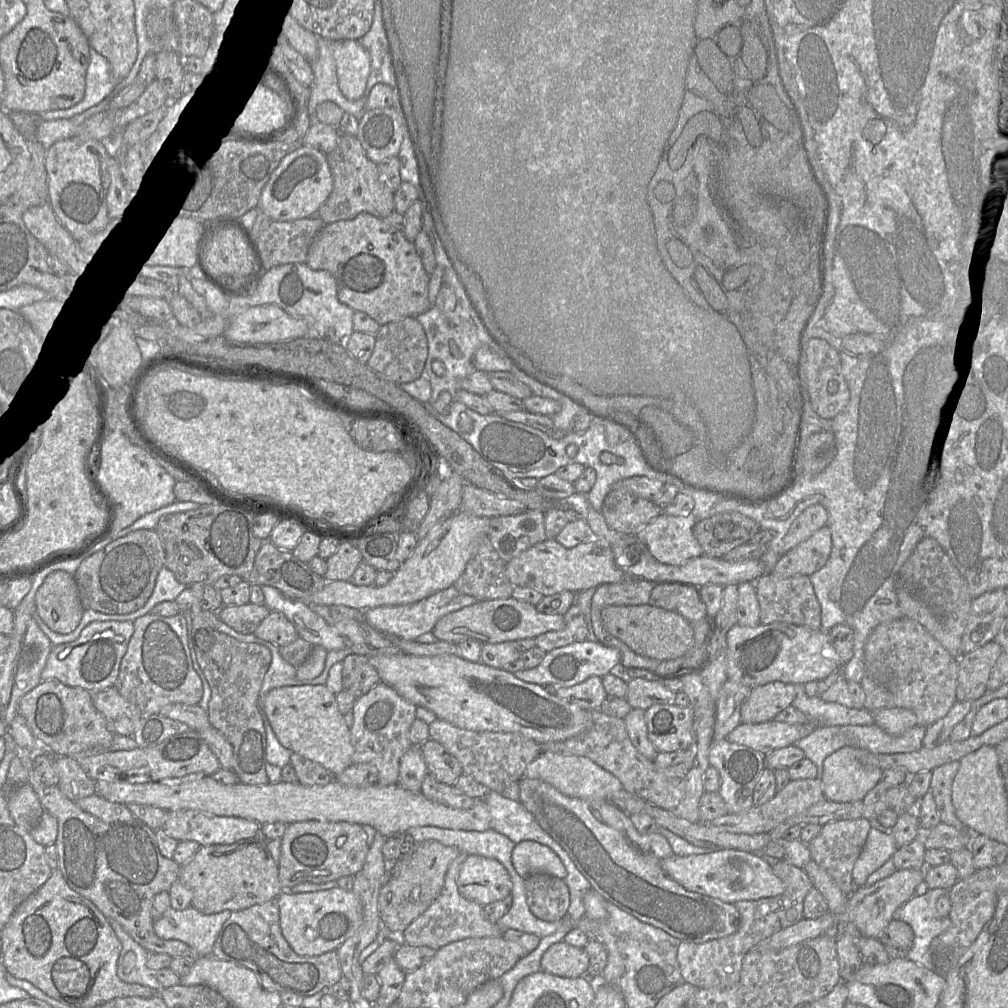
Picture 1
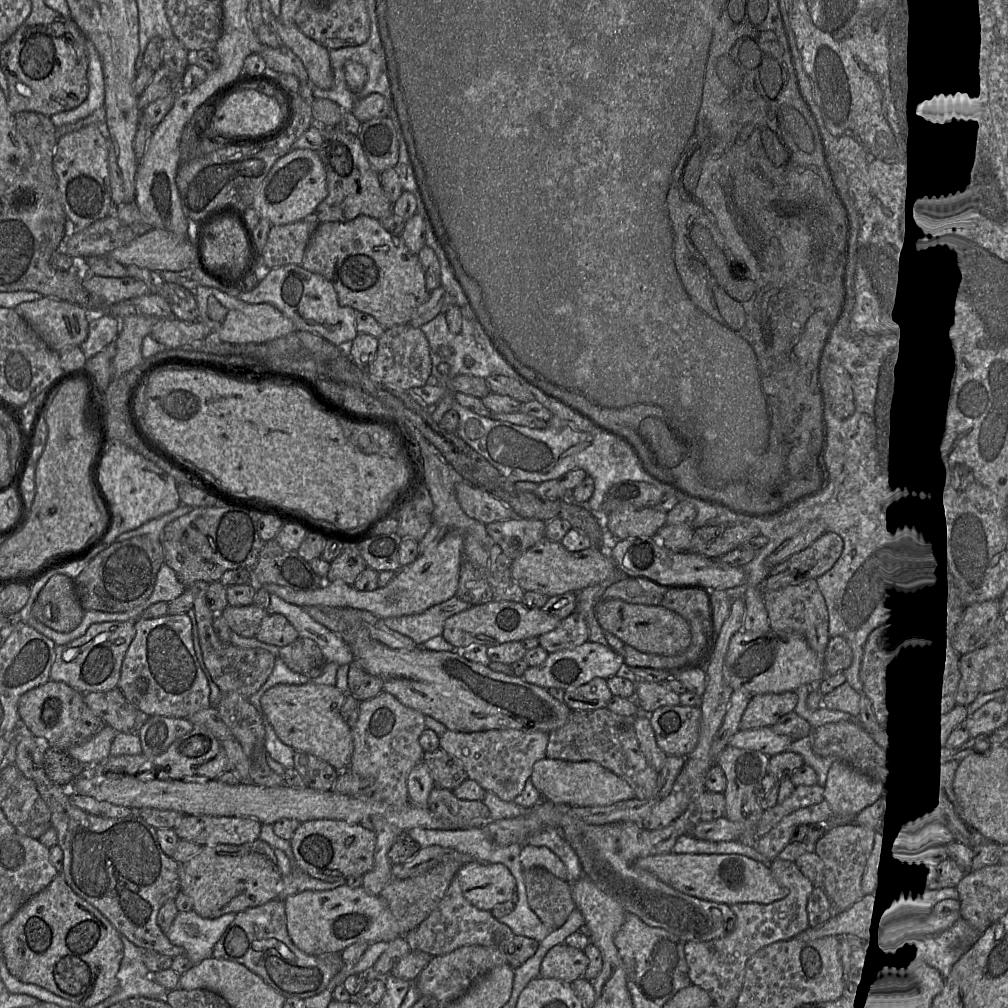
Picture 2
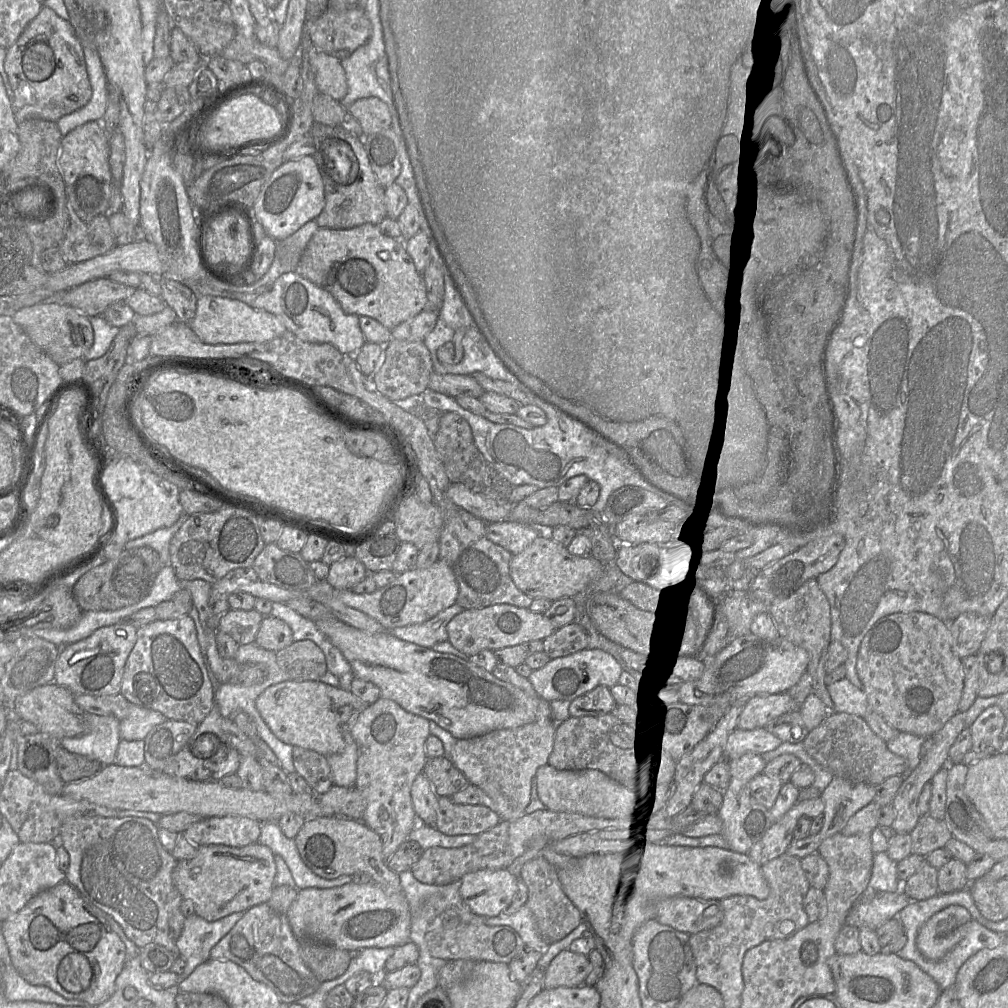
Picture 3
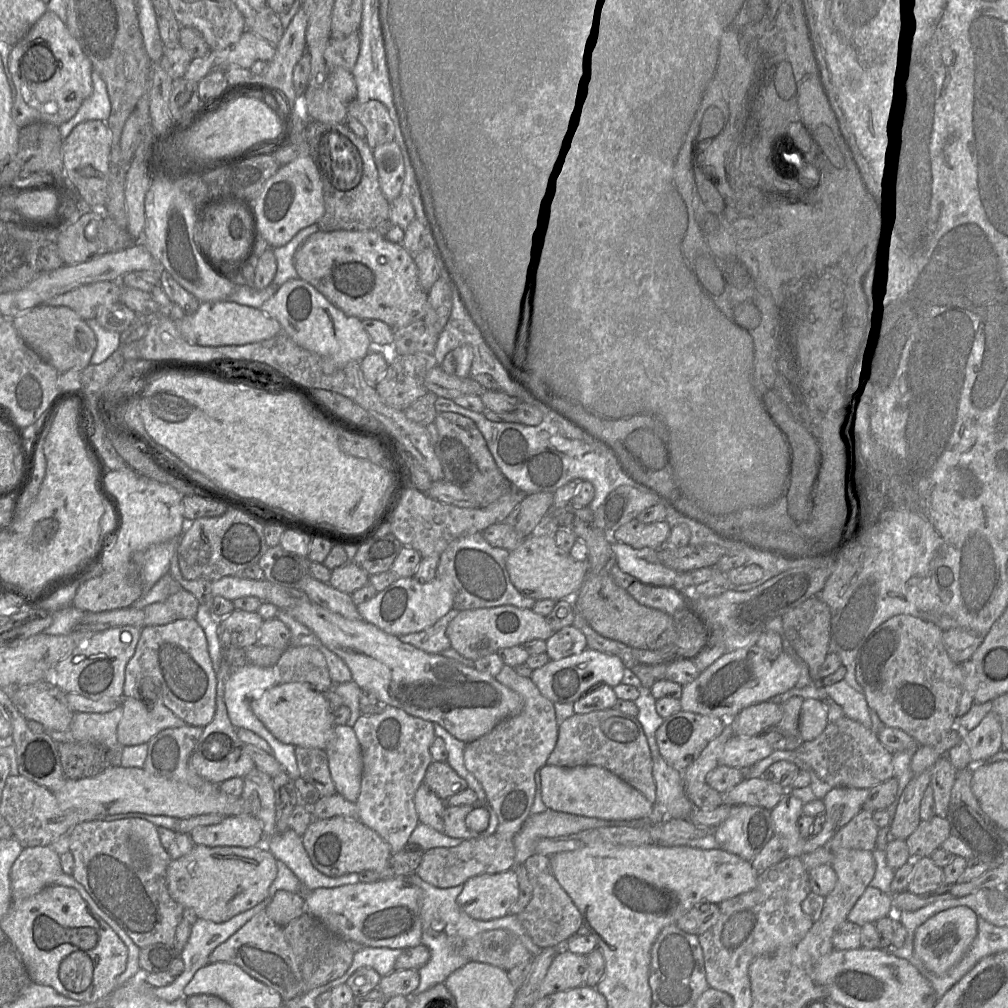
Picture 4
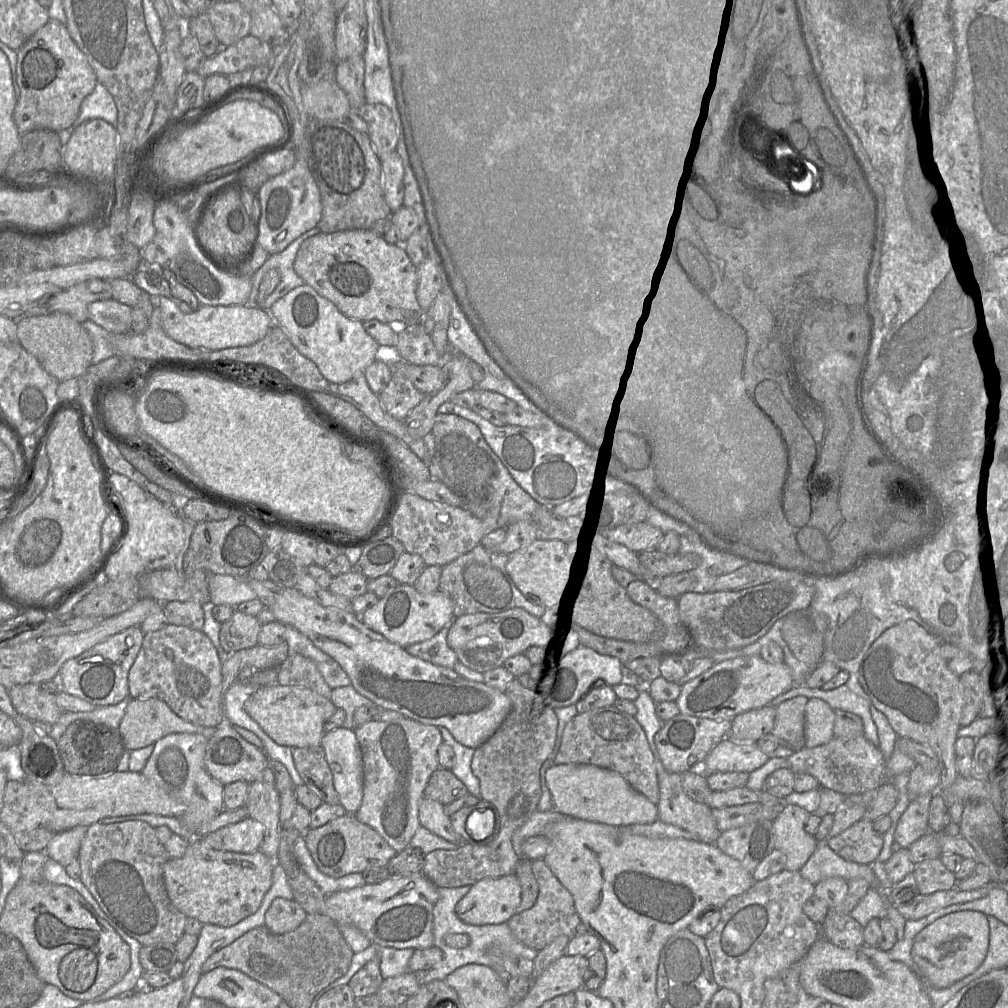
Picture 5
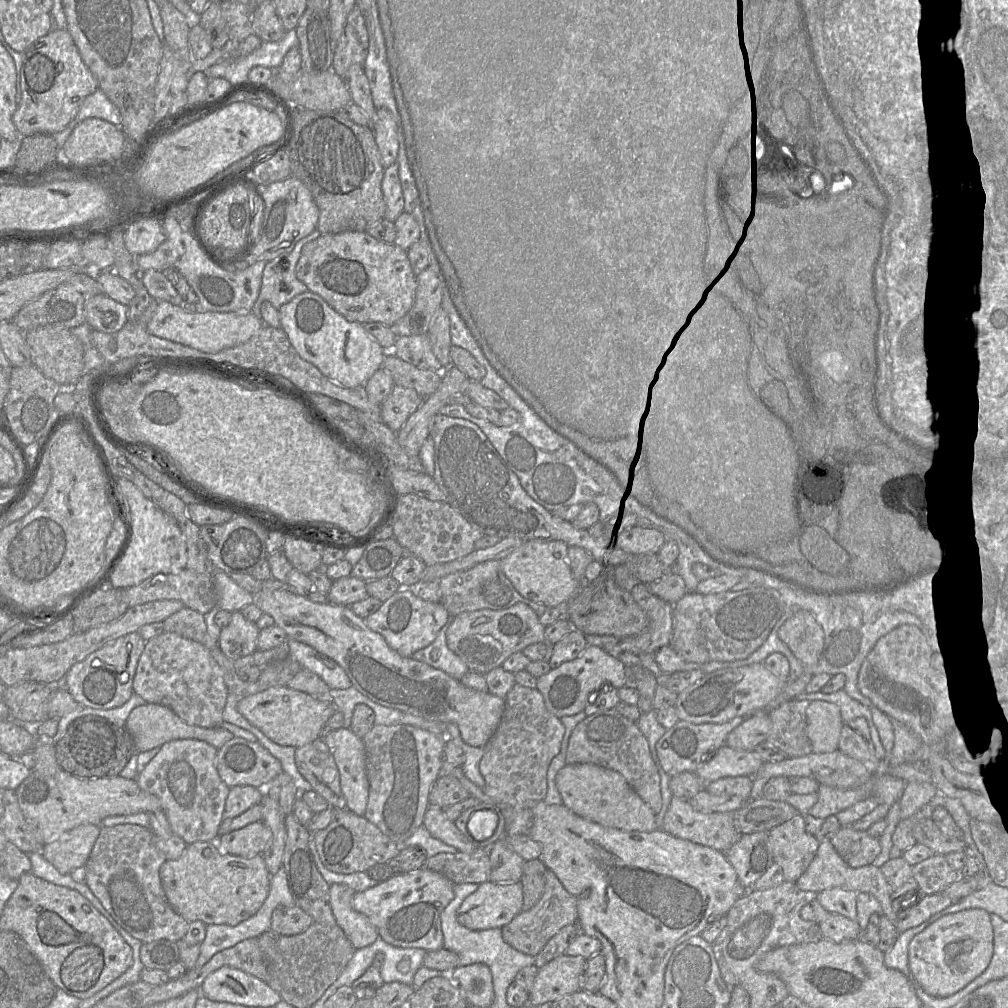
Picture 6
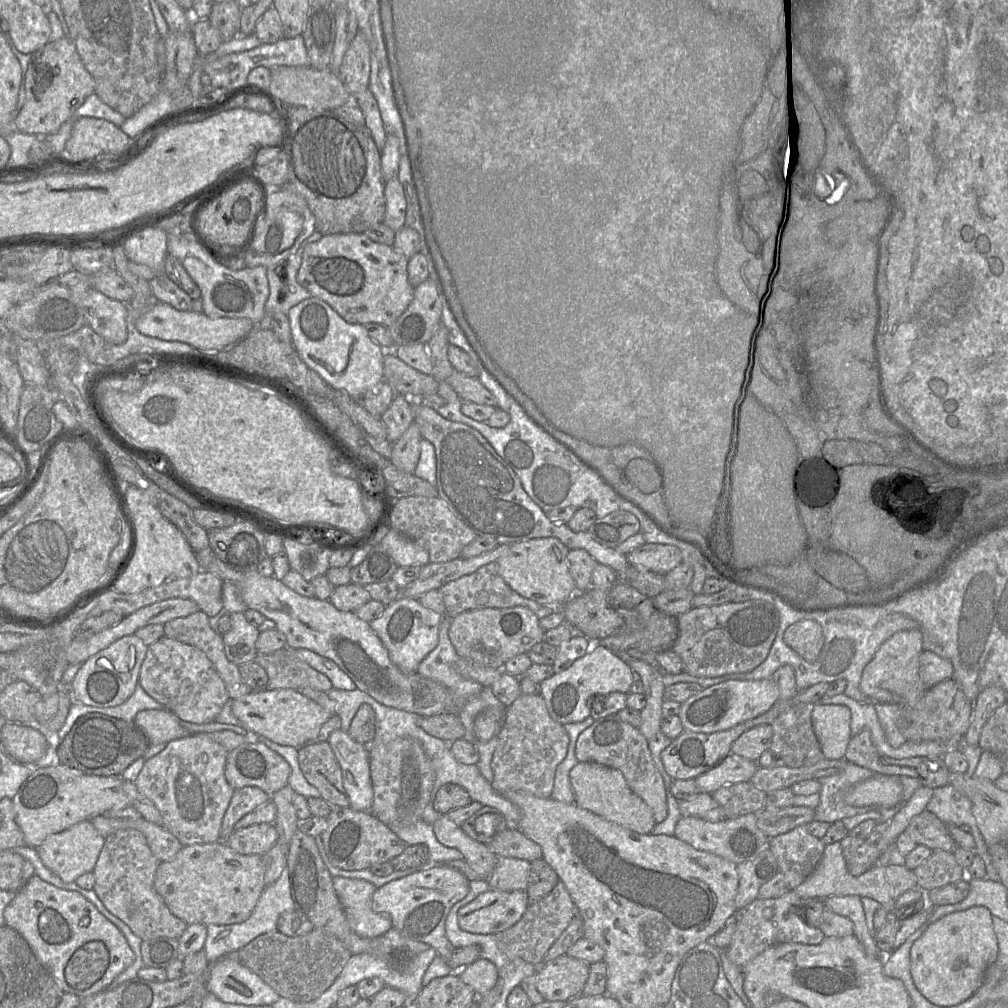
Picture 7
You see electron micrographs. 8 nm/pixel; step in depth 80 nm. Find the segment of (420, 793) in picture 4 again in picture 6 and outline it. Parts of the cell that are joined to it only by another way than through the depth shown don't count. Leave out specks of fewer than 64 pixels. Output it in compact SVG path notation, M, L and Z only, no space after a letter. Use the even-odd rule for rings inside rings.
M429 805L423 825L434 838L455 847L460 852L470 854L480 848L456 827L454 821L451 821L440 807Z

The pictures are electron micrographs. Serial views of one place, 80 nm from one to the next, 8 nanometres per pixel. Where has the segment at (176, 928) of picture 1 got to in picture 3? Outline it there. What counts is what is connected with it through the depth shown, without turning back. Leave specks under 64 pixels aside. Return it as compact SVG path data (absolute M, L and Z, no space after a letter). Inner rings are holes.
M235 912L216 921L206 921L196 914L185 917L180 936L175 940L179 957L186 962L184 972L179 976L179 982L187 978L194 969L210 959L211 949L233 928L244 912Z

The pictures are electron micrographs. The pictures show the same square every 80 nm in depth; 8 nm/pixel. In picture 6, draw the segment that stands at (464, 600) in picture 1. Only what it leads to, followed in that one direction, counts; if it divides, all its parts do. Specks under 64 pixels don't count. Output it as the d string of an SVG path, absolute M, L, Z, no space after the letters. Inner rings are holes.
M449 616L447 622L439 631L435 641L427 647L416 651L412 655L412 658L441 670L452 678L461 681L469 669L460 657L448 648L446 640L446 632L454 617L455 616Z

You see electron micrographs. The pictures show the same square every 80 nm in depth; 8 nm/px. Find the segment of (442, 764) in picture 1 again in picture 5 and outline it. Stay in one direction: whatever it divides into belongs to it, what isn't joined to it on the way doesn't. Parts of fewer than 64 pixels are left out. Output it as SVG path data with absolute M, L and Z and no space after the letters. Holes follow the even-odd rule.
M439 767L430 776L424 796L445 806L468 793L466 785L455 776L452 769Z

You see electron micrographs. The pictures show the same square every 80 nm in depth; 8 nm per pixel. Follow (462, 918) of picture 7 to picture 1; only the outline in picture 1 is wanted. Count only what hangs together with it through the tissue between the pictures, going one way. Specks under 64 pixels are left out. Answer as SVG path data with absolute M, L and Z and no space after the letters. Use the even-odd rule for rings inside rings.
M468 855L460 868L458 889L465 898L485 906L511 895L513 882L498 860Z

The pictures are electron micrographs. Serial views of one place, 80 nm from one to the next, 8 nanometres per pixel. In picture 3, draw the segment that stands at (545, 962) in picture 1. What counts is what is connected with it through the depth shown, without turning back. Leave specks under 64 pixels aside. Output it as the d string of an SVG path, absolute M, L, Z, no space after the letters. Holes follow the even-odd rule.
M563 950L556 955L545 970L543 989L579 987L585 984L591 971L588 955Z

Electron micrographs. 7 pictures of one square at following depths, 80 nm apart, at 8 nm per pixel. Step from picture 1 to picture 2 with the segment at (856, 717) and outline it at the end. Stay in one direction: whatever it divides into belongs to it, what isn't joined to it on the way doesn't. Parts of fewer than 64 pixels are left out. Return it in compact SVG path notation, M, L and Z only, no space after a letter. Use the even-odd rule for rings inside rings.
M802 684L797 687L795 693L797 695L797 703L794 711L807 720L813 729L818 728L827 723L834 723L839 721L856 720L849 713L831 710L821 705L816 710L811 710L807 707L806 700L810 692L808 684Z

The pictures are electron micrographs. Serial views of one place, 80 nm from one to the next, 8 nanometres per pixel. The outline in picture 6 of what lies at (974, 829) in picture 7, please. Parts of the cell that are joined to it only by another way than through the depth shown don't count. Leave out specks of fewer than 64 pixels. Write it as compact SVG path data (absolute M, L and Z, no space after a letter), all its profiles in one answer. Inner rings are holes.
M937 792L931 798L931 800L925 806L922 807L922 809L924 809L924 812L927 813L925 817L930 817L930 812L937 806L944 807L951 815L957 826L962 830L962 839L966 844L965 851L967 852L967 854L974 855L978 859L981 868L984 869L983 857L978 852L975 842L973 841L971 836L969 826L971 817L966 811L961 801L956 798L951 798L941 792Z

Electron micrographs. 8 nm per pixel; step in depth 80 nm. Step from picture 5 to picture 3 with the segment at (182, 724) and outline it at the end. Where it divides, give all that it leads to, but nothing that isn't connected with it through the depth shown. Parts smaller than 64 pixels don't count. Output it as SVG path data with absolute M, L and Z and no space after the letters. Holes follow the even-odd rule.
M129 702L128 715L120 721L119 736L126 741L144 740L147 734L167 718L160 712Z

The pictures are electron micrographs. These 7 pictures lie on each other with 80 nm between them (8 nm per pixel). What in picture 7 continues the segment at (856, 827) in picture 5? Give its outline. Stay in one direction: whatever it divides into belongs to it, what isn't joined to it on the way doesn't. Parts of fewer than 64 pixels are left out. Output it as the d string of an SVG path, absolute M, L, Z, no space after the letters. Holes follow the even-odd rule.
M847 834L840 843L847 869L853 876L863 874L878 863L881 851L876 844L850 834Z

